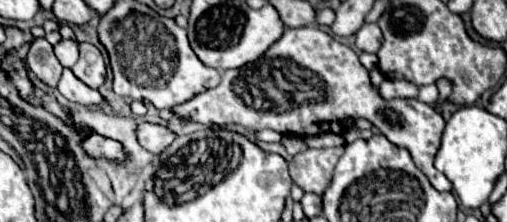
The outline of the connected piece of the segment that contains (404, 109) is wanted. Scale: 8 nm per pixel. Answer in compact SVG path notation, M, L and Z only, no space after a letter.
M317 26L287 28L261 60L237 70L227 70L219 86L173 106L171 112L185 122L199 122L205 126L239 124L249 130L271 128L299 138L321 132L343 134L355 120L365 118L393 144L411 152L413 162L425 172L433 188L441 192L453 190L447 176L433 166L445 128L443 116L433 106L419 100L385 100L379 94L379 88L371 84L357 54L349 46L343 46L329 34L317 30Z

